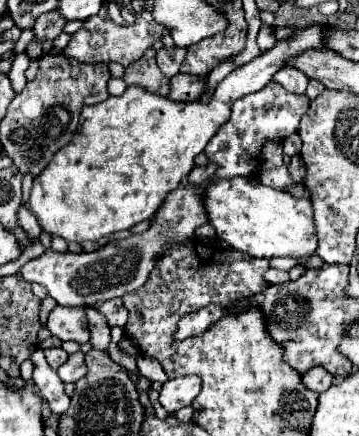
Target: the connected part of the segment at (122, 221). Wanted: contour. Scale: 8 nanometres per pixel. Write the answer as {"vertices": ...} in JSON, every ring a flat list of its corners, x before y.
{"vertices":[[335,24,297,28,287,40,279,40,271,50,235,68,221,80,209,104,199,100,173,102,145,92,141,86,127,86,121,96,109,96,99,104,83,108,81,130,73,142,55,152,45,172,33,180,25,208,37,218,43,232,77,244,101,240,151,218,169,192,193,170,193,158,203,152,209,138,229,120,231,104,261,90,273,78,273,72,281,70,299,52,327,48,329,36,335,30]]}

